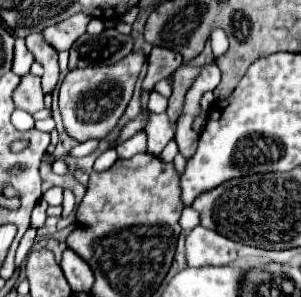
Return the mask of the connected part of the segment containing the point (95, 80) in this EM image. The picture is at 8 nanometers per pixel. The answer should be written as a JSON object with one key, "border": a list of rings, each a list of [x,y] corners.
{"border":[[[133,51],[121,61],[113,63],[111,67],[85,67],[67,73],[59,91],[59,109],[63,115],[63,125],[73,139],[77,141],[87,141],[95,137],[103,139],[115,129],[131,101],[133,87],[143,67],[143,61],[145,55],[141,51]]]}

